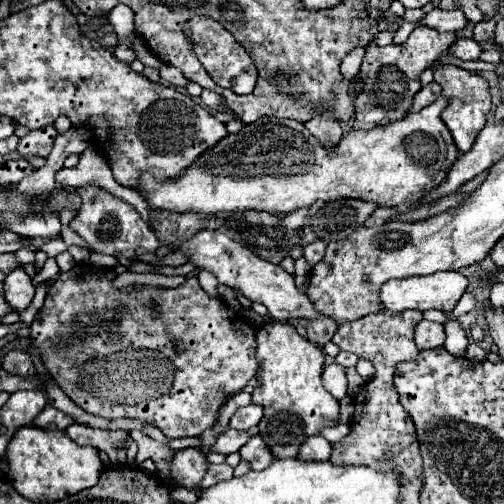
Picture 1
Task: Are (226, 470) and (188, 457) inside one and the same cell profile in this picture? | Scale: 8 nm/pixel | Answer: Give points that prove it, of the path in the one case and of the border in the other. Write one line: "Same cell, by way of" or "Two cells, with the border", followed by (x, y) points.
Two cells, with the border (201, 490), (199, 488), (199, 484), (201, 483), (201, 480), (203, 480), (203, 478), (205, 477), (208, 465), (210, 464)

